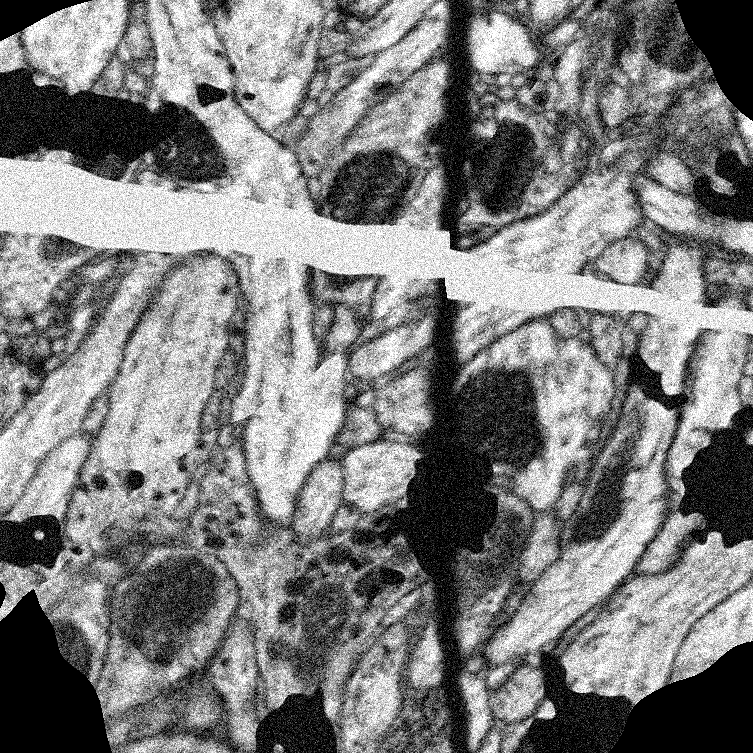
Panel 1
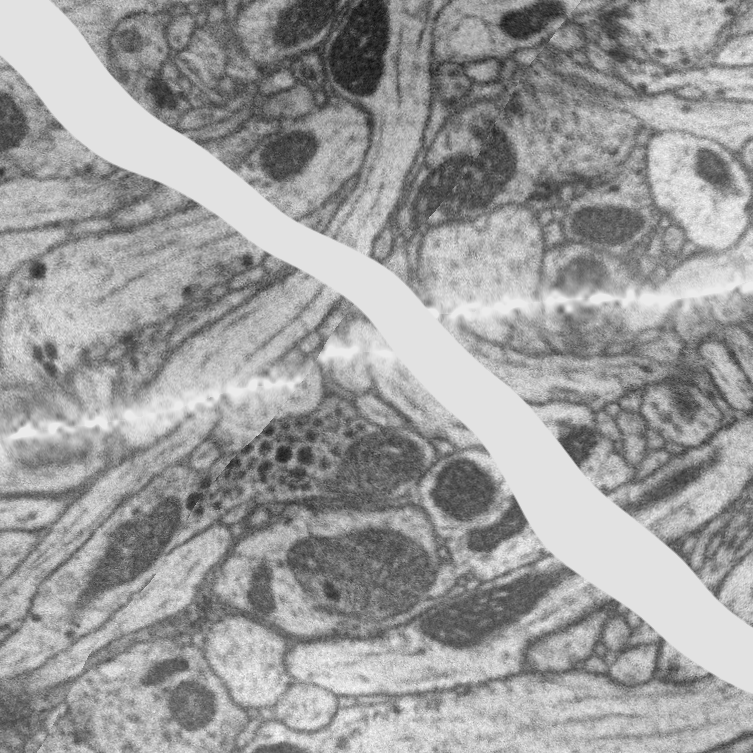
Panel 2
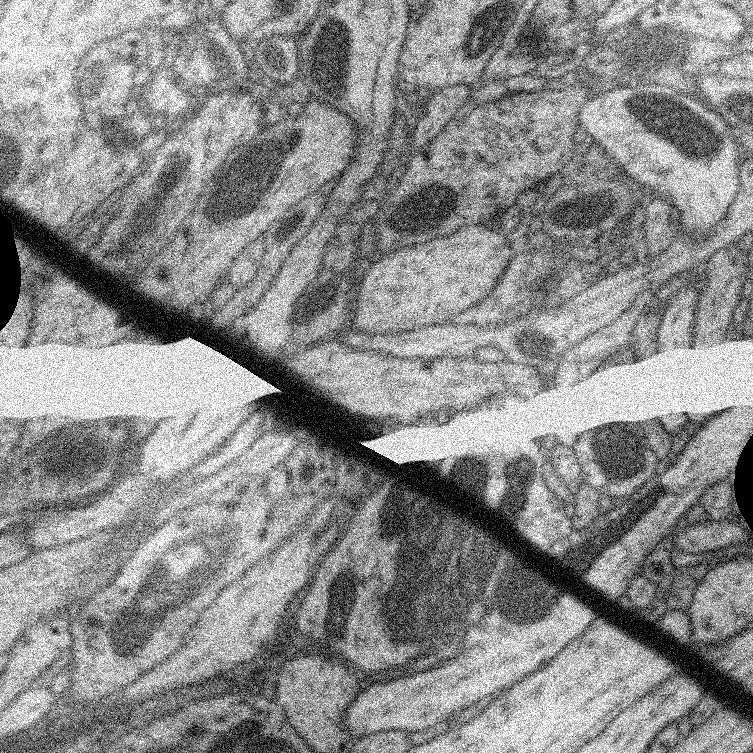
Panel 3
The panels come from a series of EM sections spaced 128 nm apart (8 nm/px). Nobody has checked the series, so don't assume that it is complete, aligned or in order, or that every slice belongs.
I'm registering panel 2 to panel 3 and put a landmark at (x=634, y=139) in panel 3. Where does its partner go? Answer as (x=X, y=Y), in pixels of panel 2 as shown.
(x=674, y=177)

